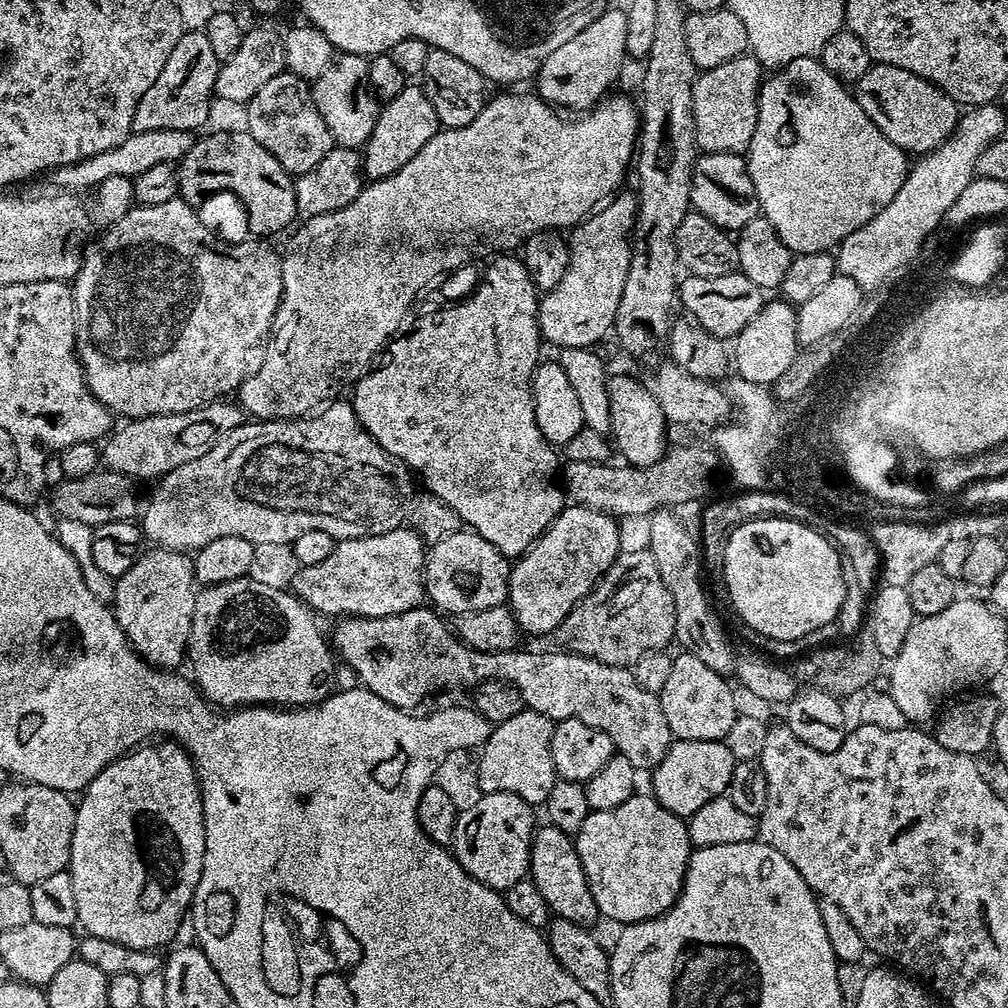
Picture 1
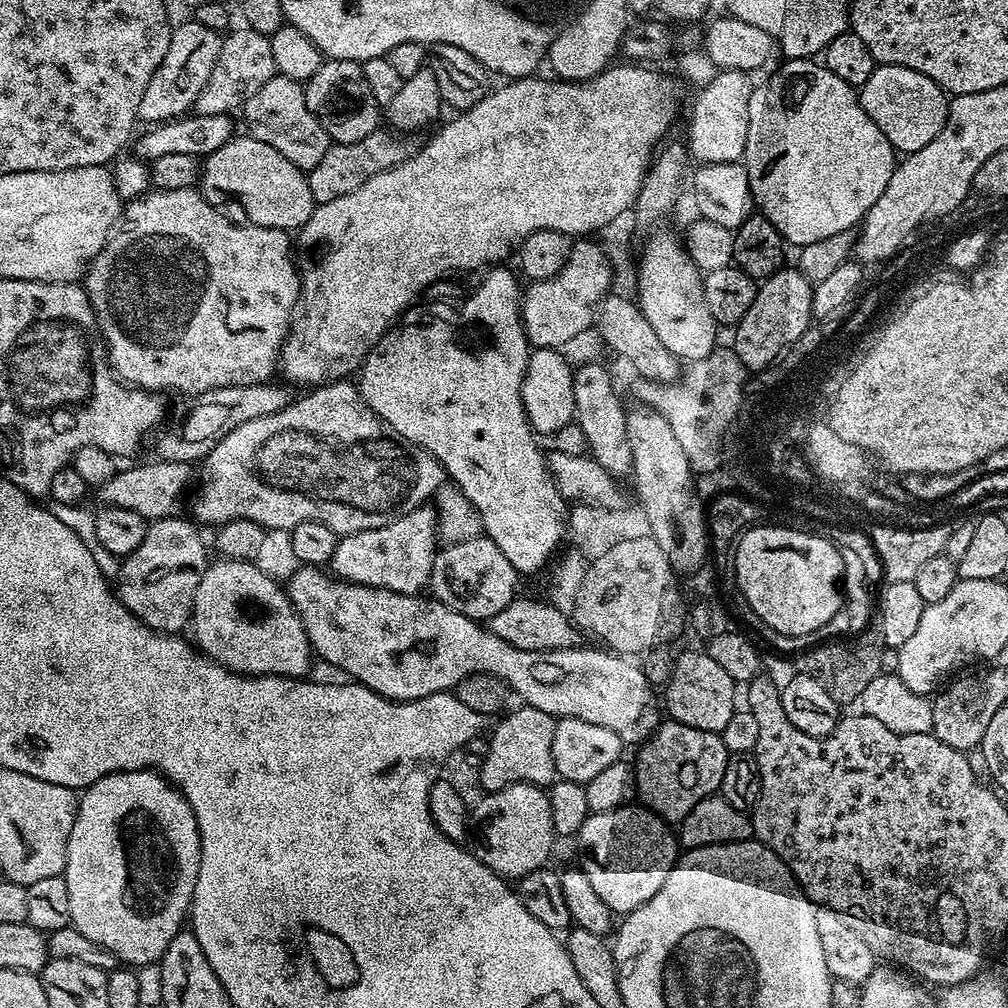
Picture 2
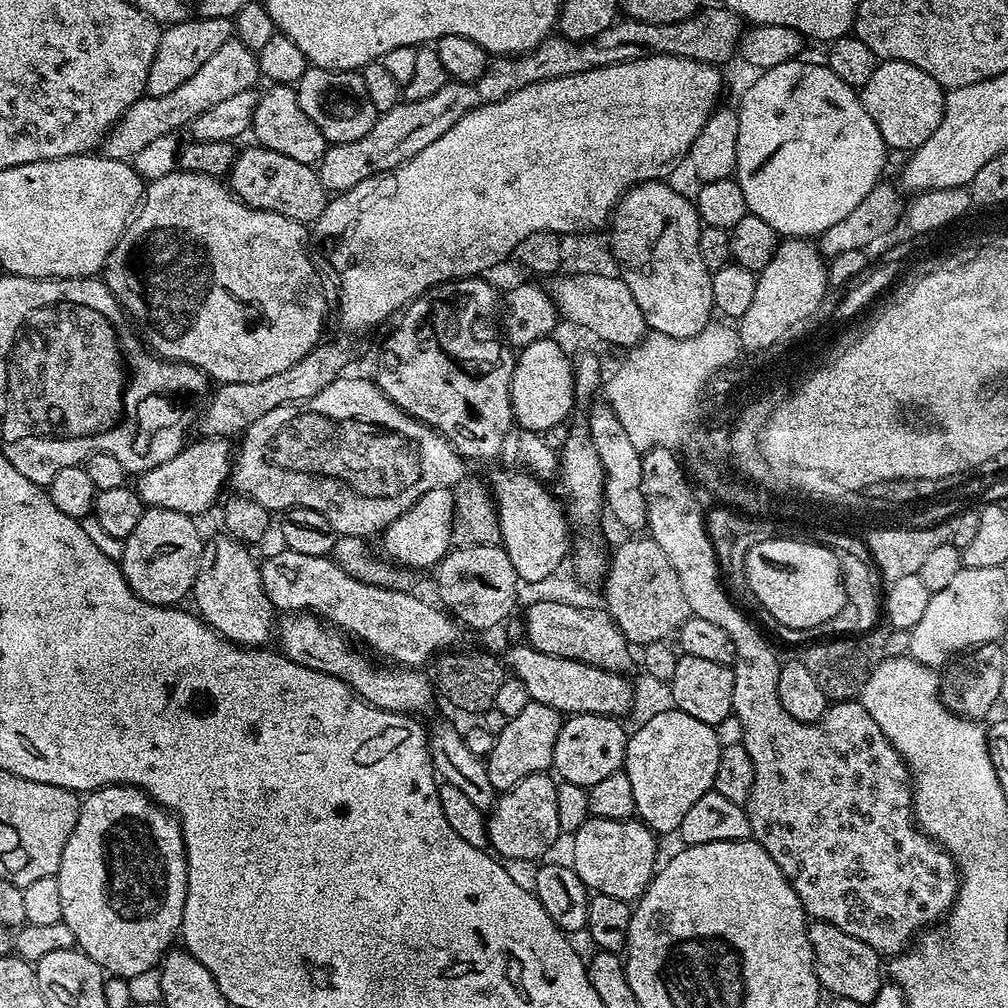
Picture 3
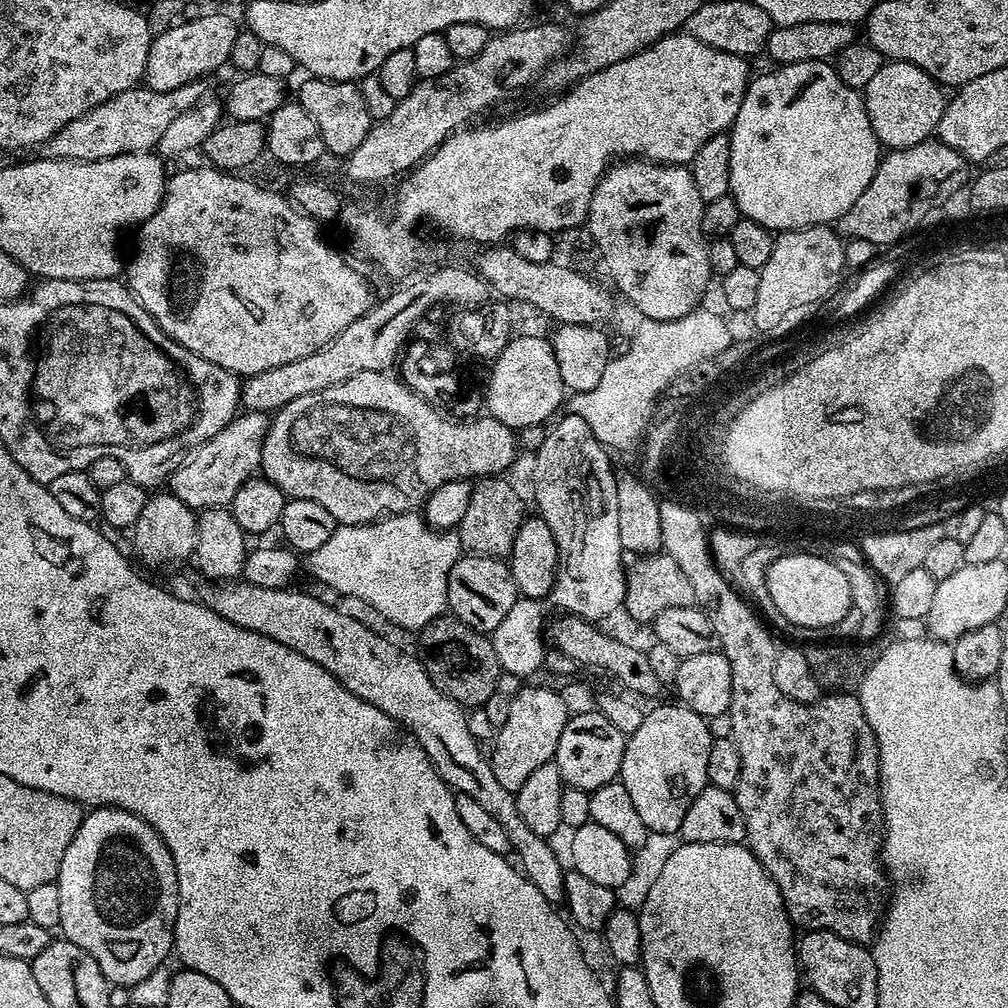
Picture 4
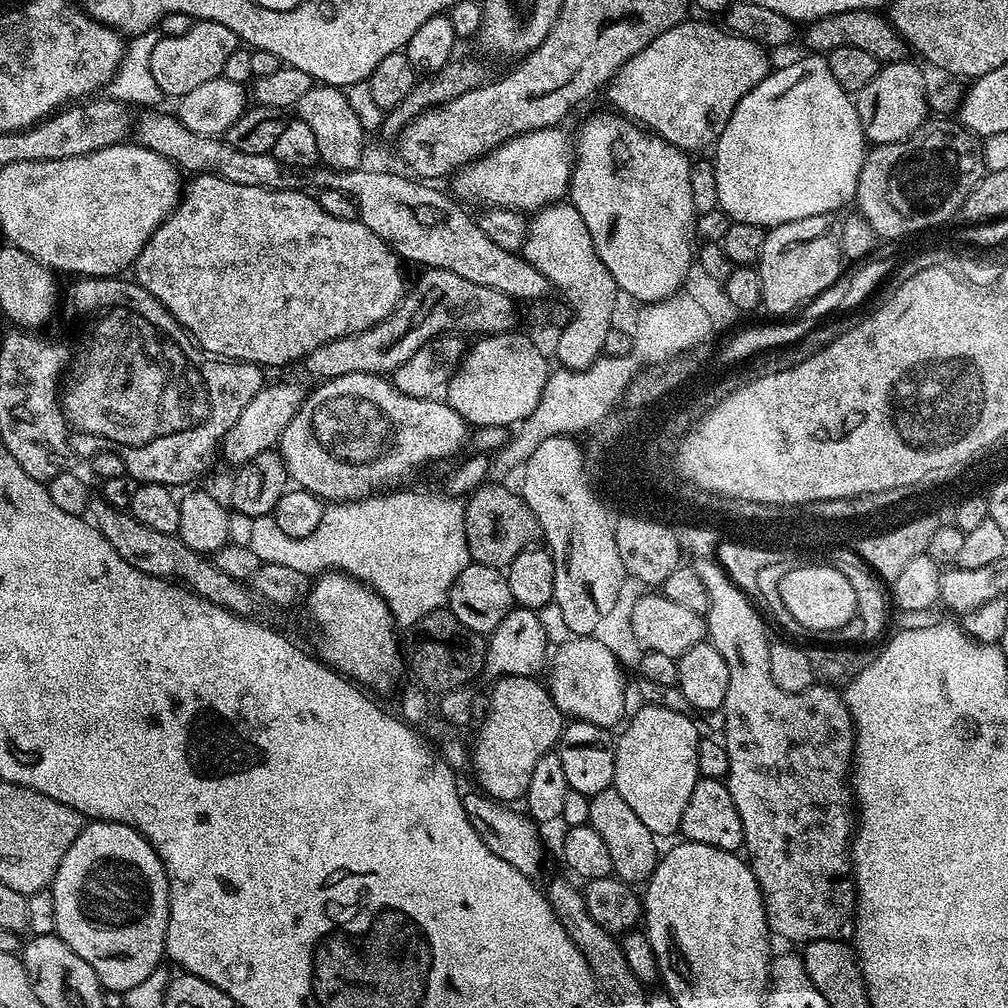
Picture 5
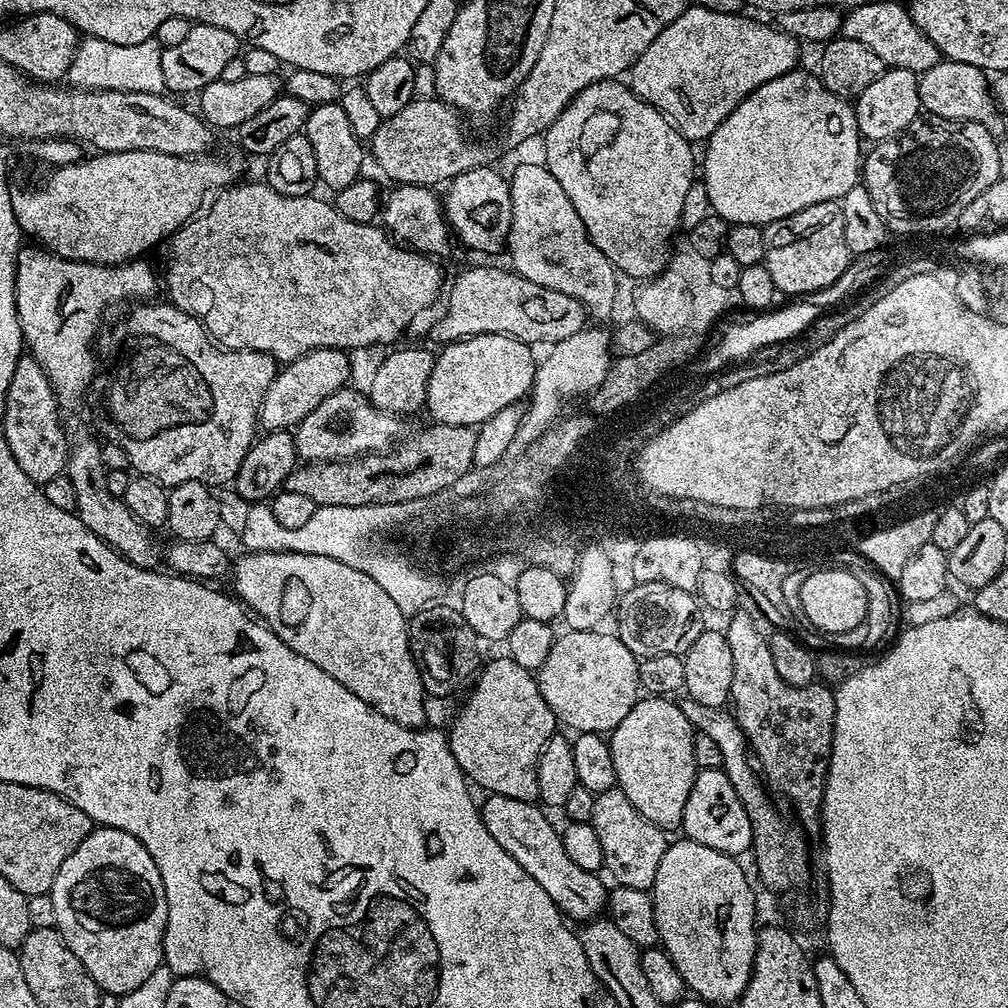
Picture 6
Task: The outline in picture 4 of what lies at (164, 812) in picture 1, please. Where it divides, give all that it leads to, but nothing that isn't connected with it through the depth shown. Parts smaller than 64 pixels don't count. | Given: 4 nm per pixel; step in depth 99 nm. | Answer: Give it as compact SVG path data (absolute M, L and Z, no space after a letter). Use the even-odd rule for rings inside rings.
M121 808L91 809L78 826L78 834L74 834L74 842L70 842L70 846L66 846L66 858L62 858L62 866L54 882L58 886L60 905L62 905L59 931L62 933L63 939L74 942L74 946L86 950L86 954L90 954L90 958L94 958L94 962L98 962L98 970L102 970L109 985L131 989L132 985L142 982L142 978L148 977L153 970L158 970L158 966L169 959L168 952L170 956L174 948L172 931L176 925L178 886L176 885L174 858L170 858L170 850L166 846L166 842L162 842L162 838L152 829L151 824Z

